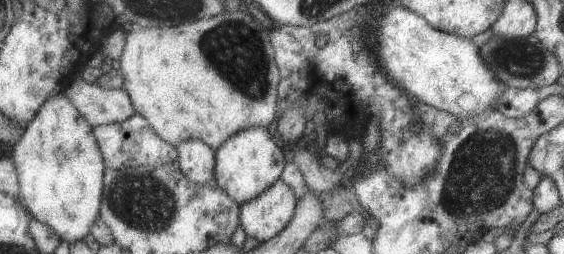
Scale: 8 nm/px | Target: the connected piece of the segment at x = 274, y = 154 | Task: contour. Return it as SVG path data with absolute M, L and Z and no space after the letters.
M250 127L232 135L217 149L215 156L215 179L237 205L251 201L281 179L288 158L286 148L279 147L265 127Z

